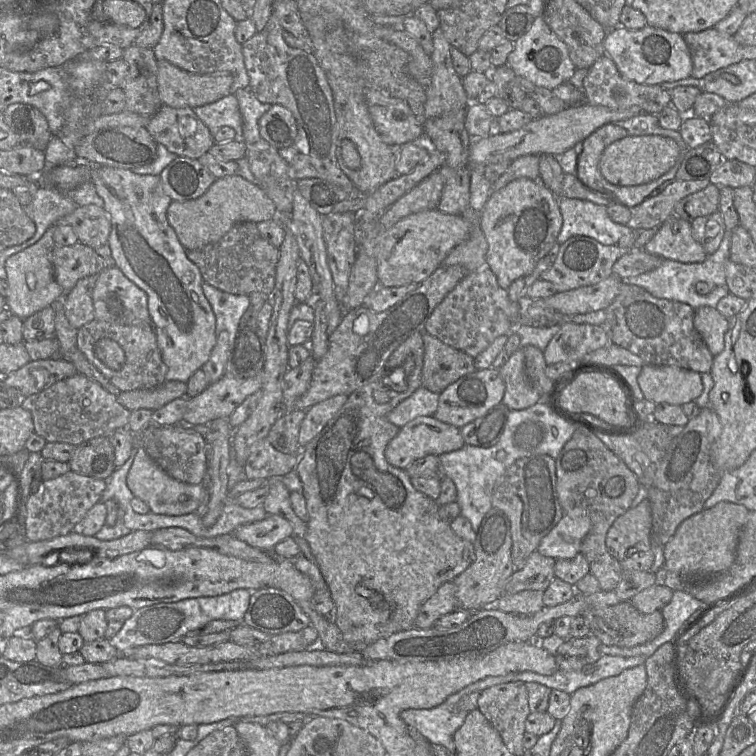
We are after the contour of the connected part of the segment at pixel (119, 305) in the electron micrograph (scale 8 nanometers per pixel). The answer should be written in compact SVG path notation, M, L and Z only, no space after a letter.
M108 266L92 291L95 318L123 325L152 324L147 294L116 266Z

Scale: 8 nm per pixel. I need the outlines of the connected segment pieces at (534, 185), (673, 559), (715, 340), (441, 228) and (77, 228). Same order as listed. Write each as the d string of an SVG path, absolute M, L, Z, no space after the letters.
M516 179L505 187L492 191L480 211L480 228L487 240L486 265L495 274L499 286L507 289L516 279L529 274L539 260L554 251L554 245L563 223L558 197L540 180Z
M722 501L688 517L663 546L663 567L681 577L694 580L723 573L735 560L739 533L748 512L744 505Z
M702 306L696 309L694 327L714 357L724 350L729 321L717 308Z
M438 208L410 214L381 233L376 239L379 285L386 287L420 283L430 276L450 251L469 237L469 223L461 215L441 212Z
M95 204L77 206L72 213L64 216L59 223L70 225L78 241L93 249L108 244L111 222L103 207Z

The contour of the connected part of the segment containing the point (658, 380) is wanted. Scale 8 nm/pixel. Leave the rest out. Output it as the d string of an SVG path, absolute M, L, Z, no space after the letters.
M645 364L638 375L644 398L655 404L683 405L703 392L701 374L677 366Z

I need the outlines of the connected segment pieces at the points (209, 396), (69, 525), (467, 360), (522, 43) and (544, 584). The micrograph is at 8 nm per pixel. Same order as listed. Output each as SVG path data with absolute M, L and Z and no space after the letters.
M263 370L256 376L239 379L223 376L200 394L187 397L183 414L186 425L208 425L215 419L229 418L233 411L263 385Z
M72 470L56 478L42 480L31 492L25 506L20 508L18 523L22 526L25 539L29 542L38 542L69 534L85 514L101 501L105 489L105 480Z
M426 330L421 335L424 343L424 388L441 394L450 384L477 370L474 358L470 355L443 343Z
M543 16L536 17L531 29L514 42L514 49L507 58L507 64L519 76L550 90L568 82L576 70L567 45L550 29Z
M533 552L525 566L516 570L505 587L505 595L512 595L526 590L545 591L553 579L556 560Z

